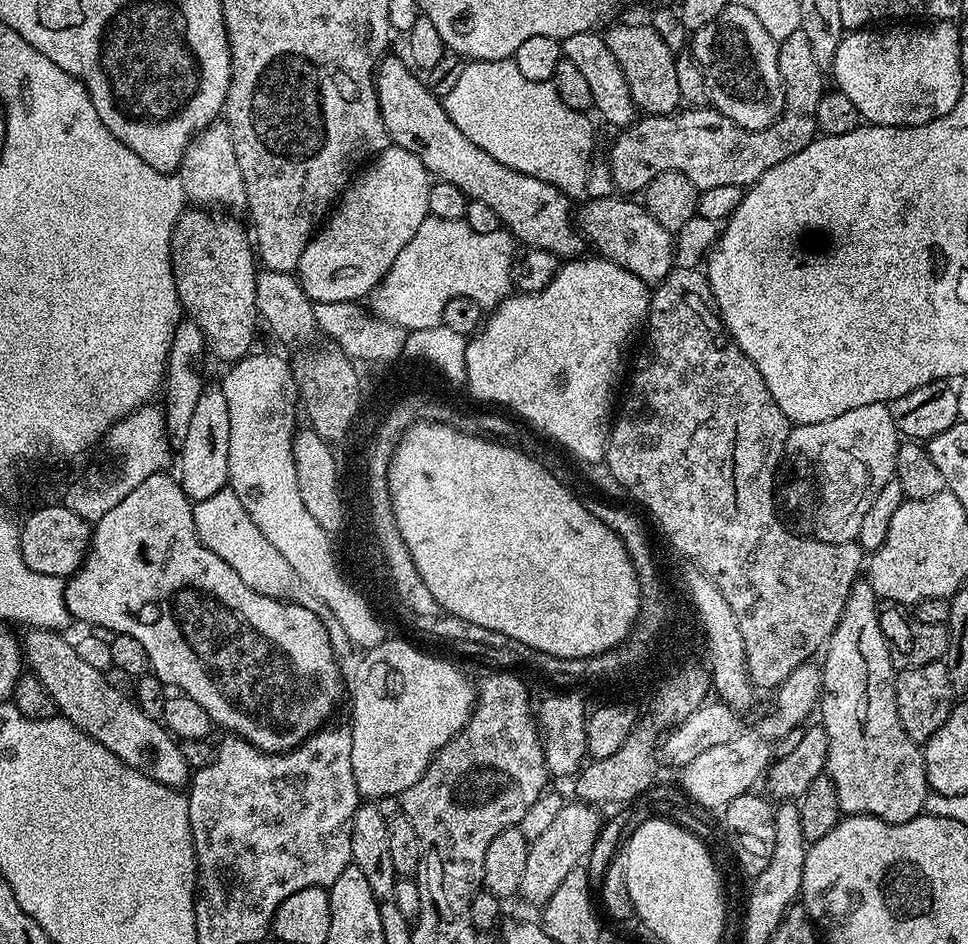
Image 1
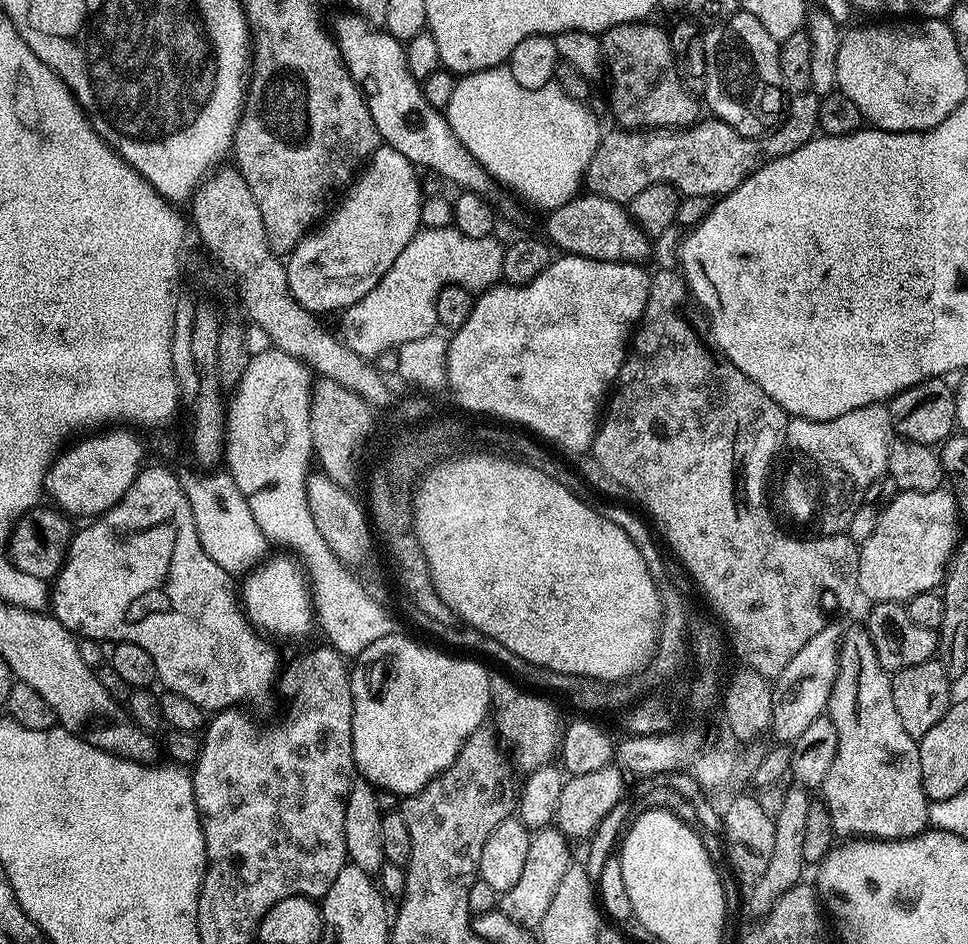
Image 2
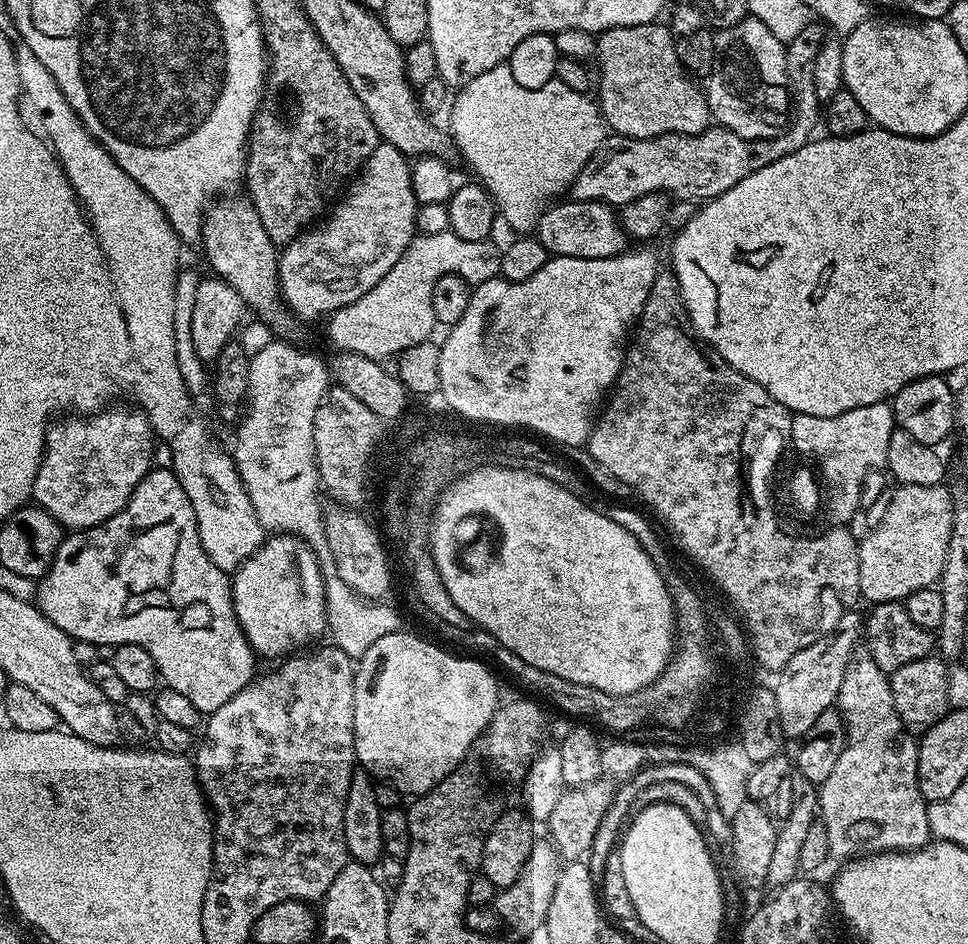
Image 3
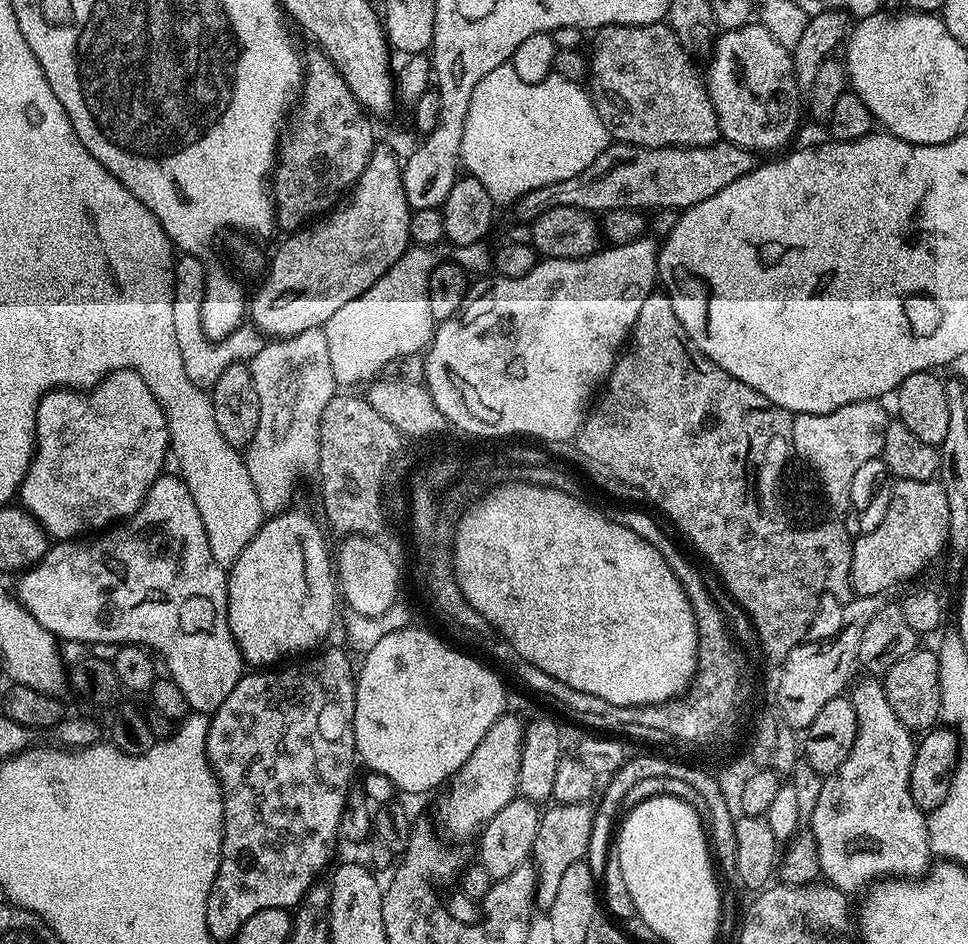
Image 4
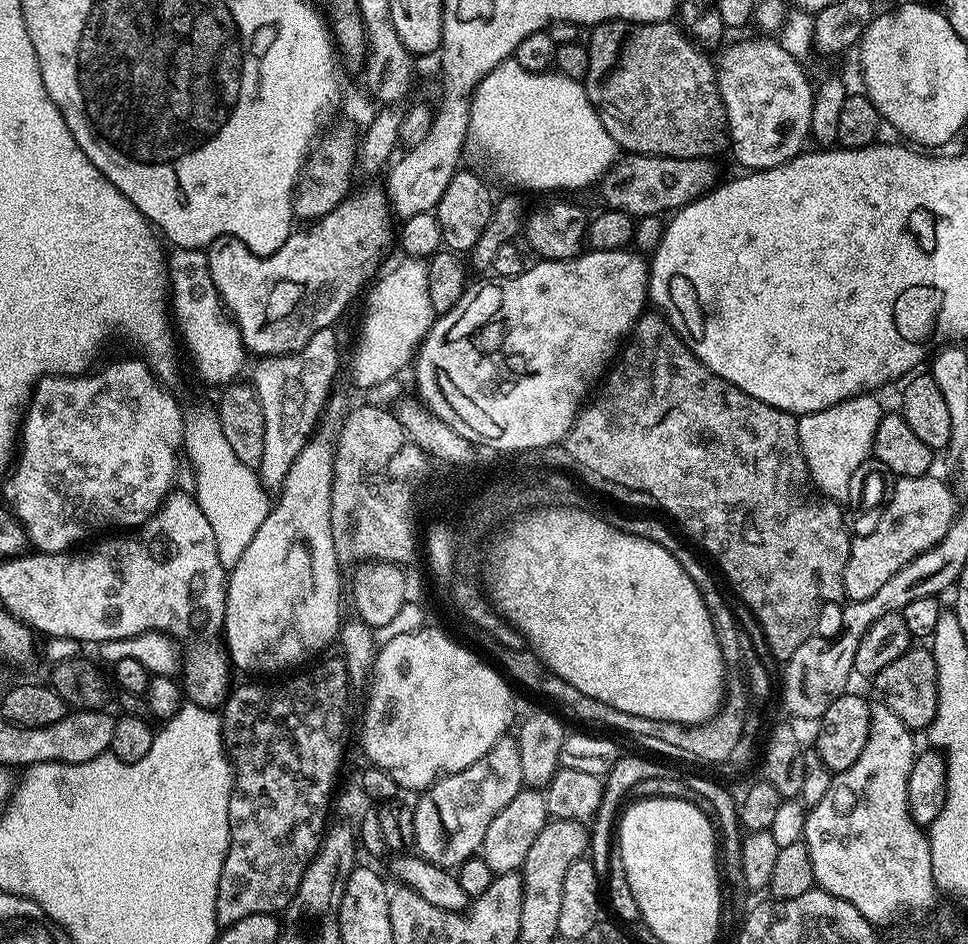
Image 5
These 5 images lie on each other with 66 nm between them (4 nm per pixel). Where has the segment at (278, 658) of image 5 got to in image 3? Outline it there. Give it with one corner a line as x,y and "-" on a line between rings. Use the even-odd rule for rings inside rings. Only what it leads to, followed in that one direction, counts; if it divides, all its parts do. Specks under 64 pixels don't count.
291,534
269,535
259,550
236,569
231,585
236,623
240,626
243,639
246,638
252,643
254,651
261,652
264,656
284,658
308,646
303,644
318,639
322,634
325,635
328,611
324,597
324,572
311,546
300,537

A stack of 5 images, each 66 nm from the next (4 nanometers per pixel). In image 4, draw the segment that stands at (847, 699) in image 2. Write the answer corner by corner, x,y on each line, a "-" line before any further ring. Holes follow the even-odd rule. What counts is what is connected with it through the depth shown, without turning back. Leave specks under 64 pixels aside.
876,678
864,679
868,680
858,681
859,679
857,679
850,688
850,699
854,706
854,714
858,718
858,734
854,740
854,750
850,750
846,762
842,762
842,766
837,772
833,772
831,776
824,777
822,794
818,794
818,806
814,806
814,814
810,821
810,831
818,846
818,858
820,859
820,871
823,879
827,883
833,884
834,887
839,888
845,894
853,894
852,892
856,891
859,893
861,890
877,883
881,878
920,878
927,873
930,867
926,814
914,802
914,798
910,798
910,770
914,762
917,741
907,726
902,722
898,722
898,714
894,714
893,708
890,707
890,702
886,702
886,690
883,683

